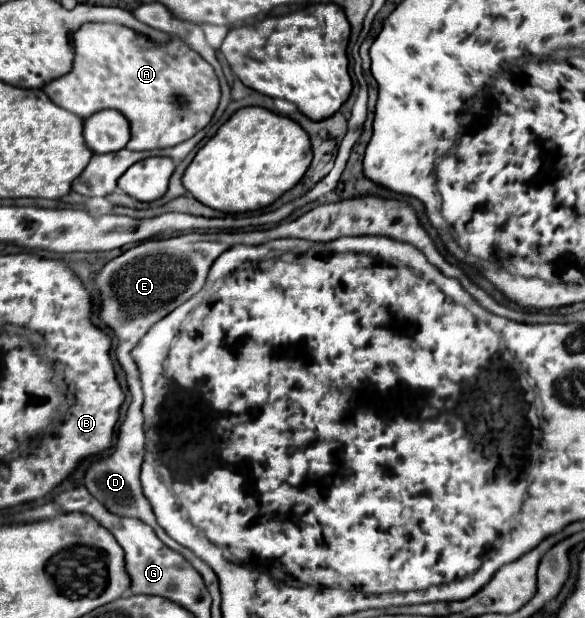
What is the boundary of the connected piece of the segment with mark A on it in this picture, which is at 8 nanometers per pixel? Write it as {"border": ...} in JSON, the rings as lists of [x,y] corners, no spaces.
{"border":[[[88,22],[74,32],[74,52],[76,58],[72,70],[66,76],[46,84],[42,90],[56,106],[80,116],[82,120],[90,118],[100,110],[122,112],[128,118],[132,132],[132,138],[126,144],[128,150],[154,150],[176,146],[202,130],[218,108],[220,84],[214,68],[180,38],[172,38],[168,44],[158,46],[156,42],[148,40],[128,26]]]}

